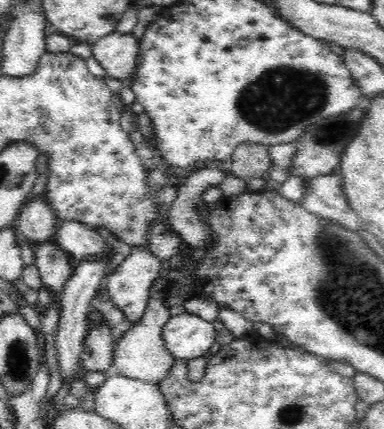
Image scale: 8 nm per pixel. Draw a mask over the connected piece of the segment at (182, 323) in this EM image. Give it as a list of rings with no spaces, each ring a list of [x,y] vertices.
[[[192,313],[170,315],[162,329],[166,348],[176,359],[204,356],[215,342],[217,331],[210,323]]]

